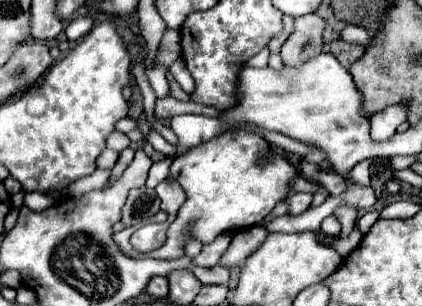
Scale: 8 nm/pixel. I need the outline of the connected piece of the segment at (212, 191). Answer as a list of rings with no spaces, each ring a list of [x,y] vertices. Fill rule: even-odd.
[[[229,130],[229,132],[225,132],[225,134],[221,134],[221,136],[217,136],[215,140],[209,140],[209,142],[205,142],[205,144],[201,144],[201,146],[197,146],[197,148],[193,148],[193,150],[189,150],[187,154],[183,154],[183,156],[177,156],[175,160],[173,160],[173,164],[171,164],[171,168],[169,168],[169,176],[173,178],[173,180],[177,180],[179,182],[179,186],[185,190],[185,194],[187,194],[187,200],[185,200],[185,204],[179,208],[177,212],[177,218],[171,222],[171,226],[169,226],[169,230],[167,230],[167,242],[161,246],[161,248],[157,248],[157,250],[153,250],[152,252],[147,252],[147,254],[141,254],[141,252],[135,252],[132,249],[131,242],[129,242],[129,238],[131,238],[132,231],[131,228],[125,228],[123,232],[117,232],[113,238],[115,238],[115,242],[121,246],[121,250],[125,252],[125,254],[129,254],[129,256],[133,256],[133,258],[143,258],[143,256],[147,256],[147,258],[178,258],[184,255],[184,244],[187,240],[193,238],[193,240],[199,240],[199,242],[203,242],[203,244],[209,244],[209,242],[213,242],[215,240],[215,236],[219,236],[219,234],[223,234],[223,232],[229,231],[239,231],[255,226],[255,224],[259,224],[273,208],[275,208],[275,204],[277,202],[281,202],[283,198],[287,198],[287,192],[289,192],[289,182],[291,182],[291,178],[298,175],[298,169],[291,163],[285,156],[281,156],[281,154],[275,154],[273,156],[273,160],[271,162],[267,162],[265,166],[261,166],[259,164],[259,152],[275,152],[265,140],[263,140],[263,136],[261,134],[255,134],[255,132],[247,132],[247,130]]]

